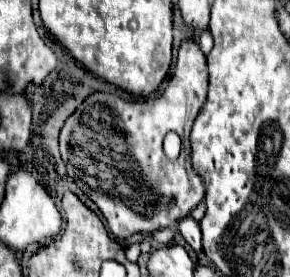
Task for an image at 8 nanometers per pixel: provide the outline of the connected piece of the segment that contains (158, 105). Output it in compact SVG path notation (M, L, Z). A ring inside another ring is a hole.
M183 41L177 55L177 73L159 99L147 101L145 105L109 105L109 111L103 111L101 115L101 127L99 115L95 115L95 111L85 111L85 105L67 119L59 137L67 173L97 205L109 231L117 239L173 227L187 217L199 201L203 201L205 185L201 177L187 175L187 163L191 155L189 131L205 97L205 55L195 41ZM169 131L175 131L183 141L177 161L167 159L163 153L163 137Z

